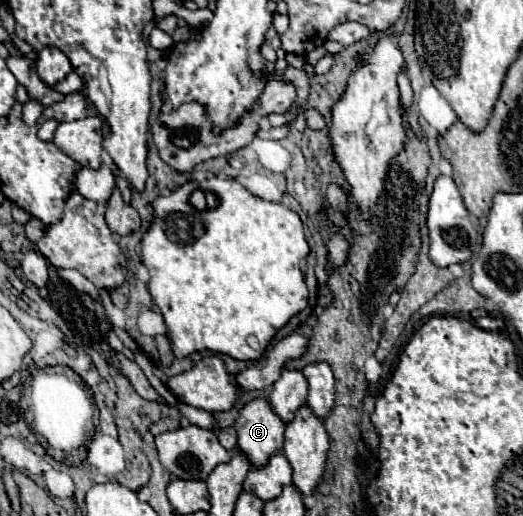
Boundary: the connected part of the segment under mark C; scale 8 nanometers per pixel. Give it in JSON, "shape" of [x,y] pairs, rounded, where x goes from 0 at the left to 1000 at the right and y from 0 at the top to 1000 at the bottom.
{"shape":[[[493,767],[478,775],[459,795],[447,829],[455,841],[455,868],[478,888],[482,903],[509,899],[512,884],[539,872],[547,822],[528,806],[509,771]]]}

